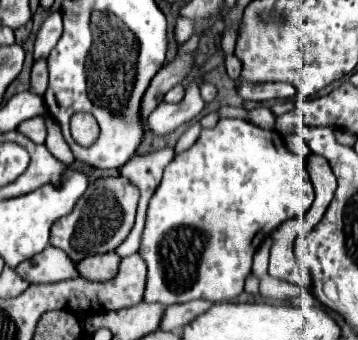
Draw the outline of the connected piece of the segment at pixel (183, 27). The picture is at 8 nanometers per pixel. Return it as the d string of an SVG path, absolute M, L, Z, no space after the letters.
M178 18L178 22L176 22L176 40L180 42L180 44L184 44L190 36L192 36L192 32L194 32L194 22L192 20L188 20L188 18Z

